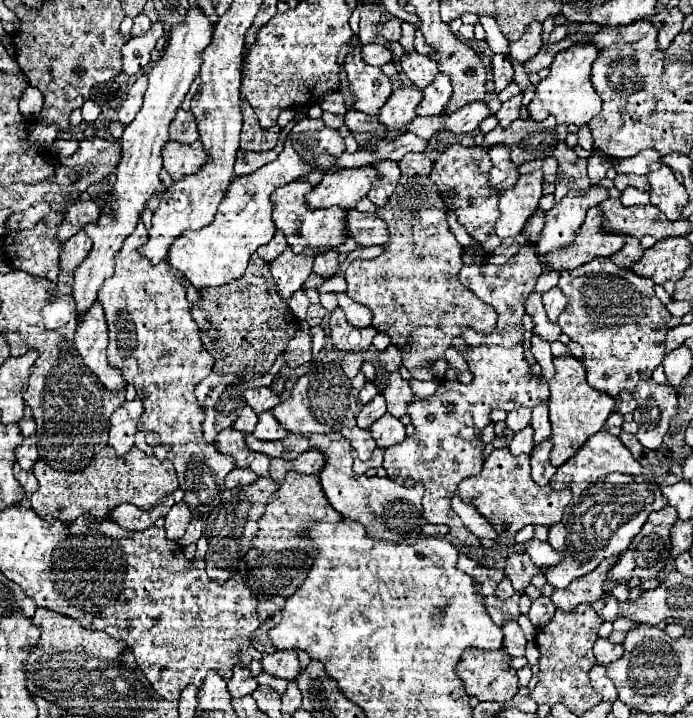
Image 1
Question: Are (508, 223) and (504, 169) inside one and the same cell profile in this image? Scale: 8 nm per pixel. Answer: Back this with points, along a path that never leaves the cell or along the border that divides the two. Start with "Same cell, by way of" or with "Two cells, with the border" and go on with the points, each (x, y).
Two cells, with the border (500, 193), (503, 193), (505, 190), (508, 190), (509, 188), (512, 188), (517, 183), (517, 180), (519, 179), (520, 175)

